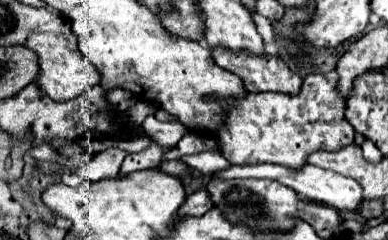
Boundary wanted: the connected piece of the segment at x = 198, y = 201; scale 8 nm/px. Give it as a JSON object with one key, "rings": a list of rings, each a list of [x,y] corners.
{"rings":[[[203,189],[201,191],[195,191],[193,195],[189,195],[185,199],[185,203],[181,205],[181,209],[177,211],[177,219],[183,219],[183,217],[201,217],[211,207],[213,207],[213,203],[209,199],[209,193],[203,191]]]}

